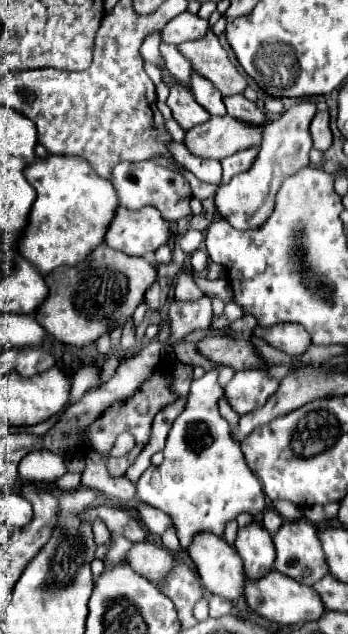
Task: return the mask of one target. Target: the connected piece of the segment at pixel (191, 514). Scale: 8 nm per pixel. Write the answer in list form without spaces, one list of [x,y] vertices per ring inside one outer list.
[[[210,369],[204,377],[192,381],[186,409],[182,411],[180,417],[176,417],[176,421],[172,423],[172,429],[168,433],[166,447],[162,451],[164,463],[158,467],[150,465],[142,473],[142,477],[136,483],[136,497],[126,503],[126,509],[134,511],[134,513],[138,511],[140,503],[146,503],[150,507],[156,507],[156,509],[168,513],[173,521],[182,549],[185,551],[198,533],[210,531],[210,533],[222,535],[224,525],[228,521],[236,519],[238,513],[248,511],[252,515],[256,515],[256,513],[266,509],[266,495],[262,493],[262,483],[246,465],[242,451],[240,451],[240,445],[232,437],[232,429],[230,429],[228,421],[218,411],[220,395],[222,395],[222,387],[218,383],[218,371],[216,369]]]

